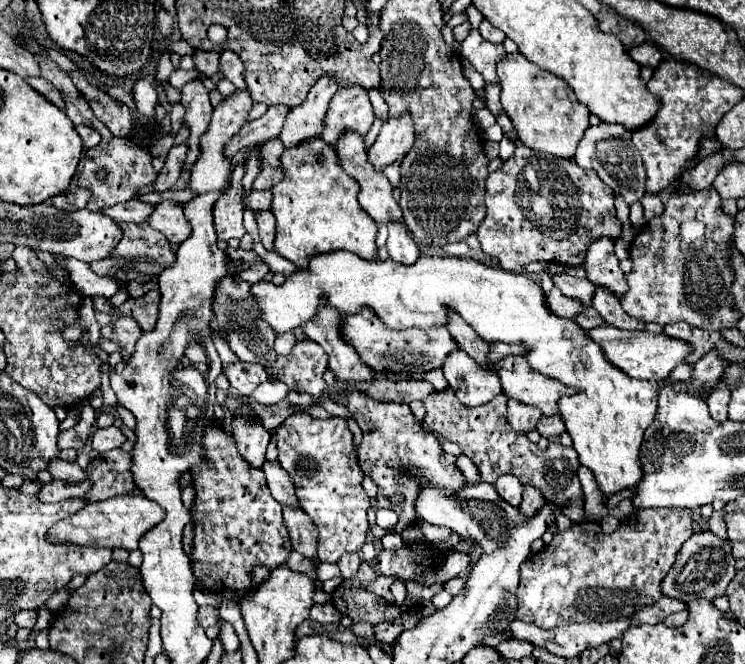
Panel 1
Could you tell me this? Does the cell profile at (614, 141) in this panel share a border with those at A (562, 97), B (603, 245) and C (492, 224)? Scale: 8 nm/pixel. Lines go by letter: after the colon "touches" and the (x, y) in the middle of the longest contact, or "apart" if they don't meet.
A: touches (579, 142)
B: apart
C: touches (597, 175)

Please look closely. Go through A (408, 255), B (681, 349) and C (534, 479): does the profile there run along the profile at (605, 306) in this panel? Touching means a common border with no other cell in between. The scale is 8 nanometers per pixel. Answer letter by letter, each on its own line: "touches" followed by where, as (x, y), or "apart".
A: apart
B: touches (623, 329)
C: apart

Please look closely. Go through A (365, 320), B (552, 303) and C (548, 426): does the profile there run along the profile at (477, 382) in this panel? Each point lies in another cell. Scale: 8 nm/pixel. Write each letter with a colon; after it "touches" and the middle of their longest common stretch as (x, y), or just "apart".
A: touches (449, 356)
B: apart
C: apart

